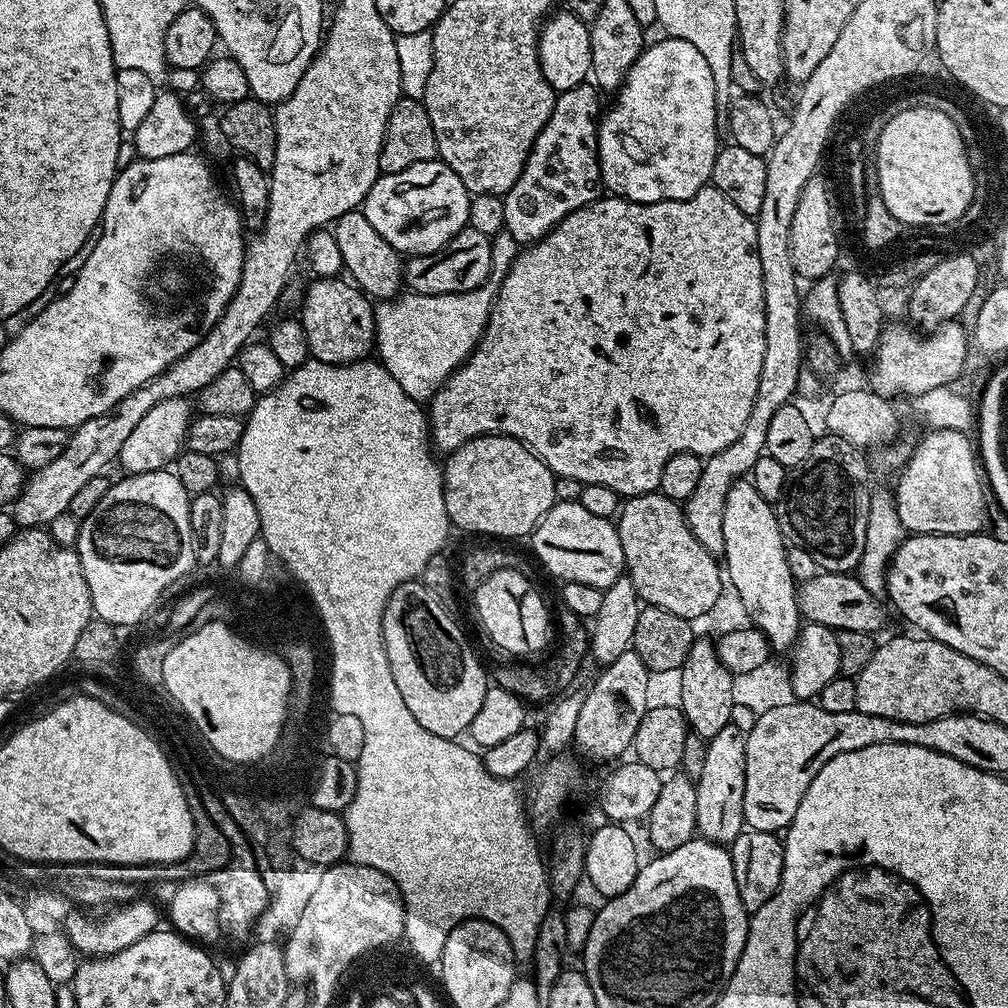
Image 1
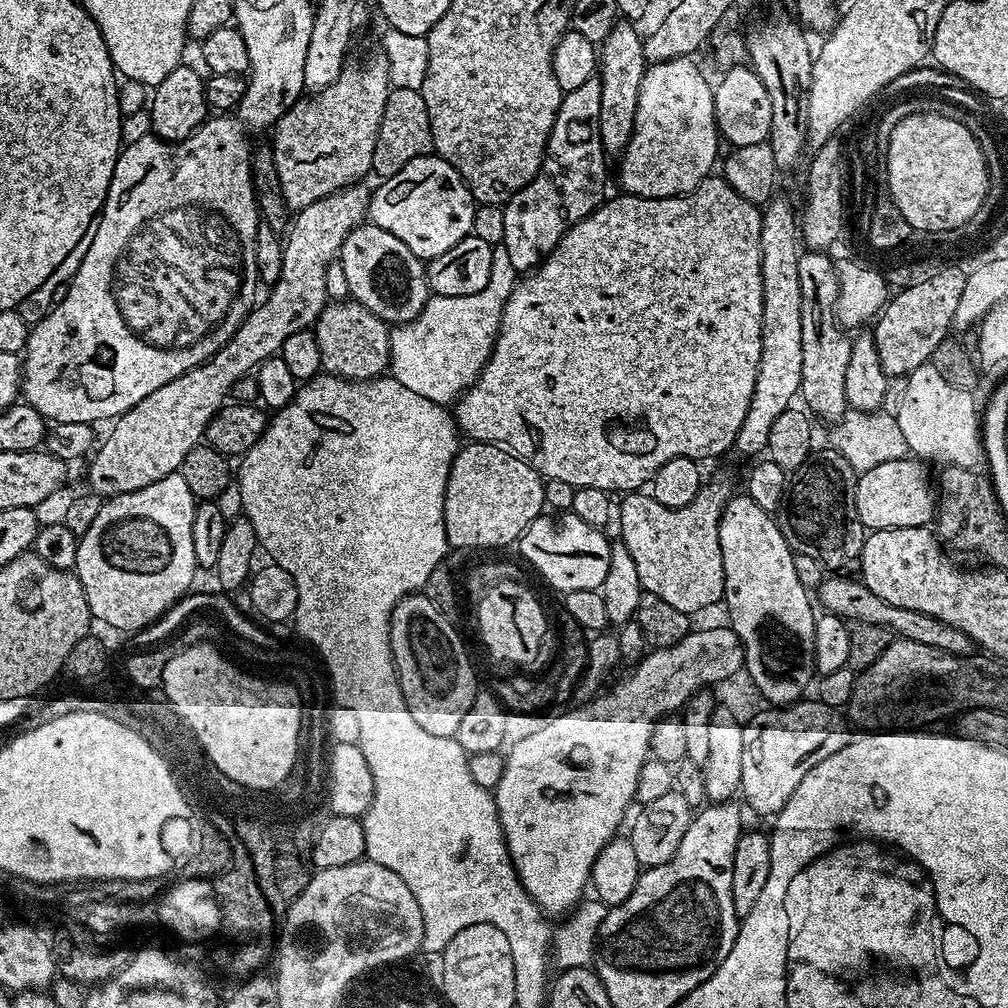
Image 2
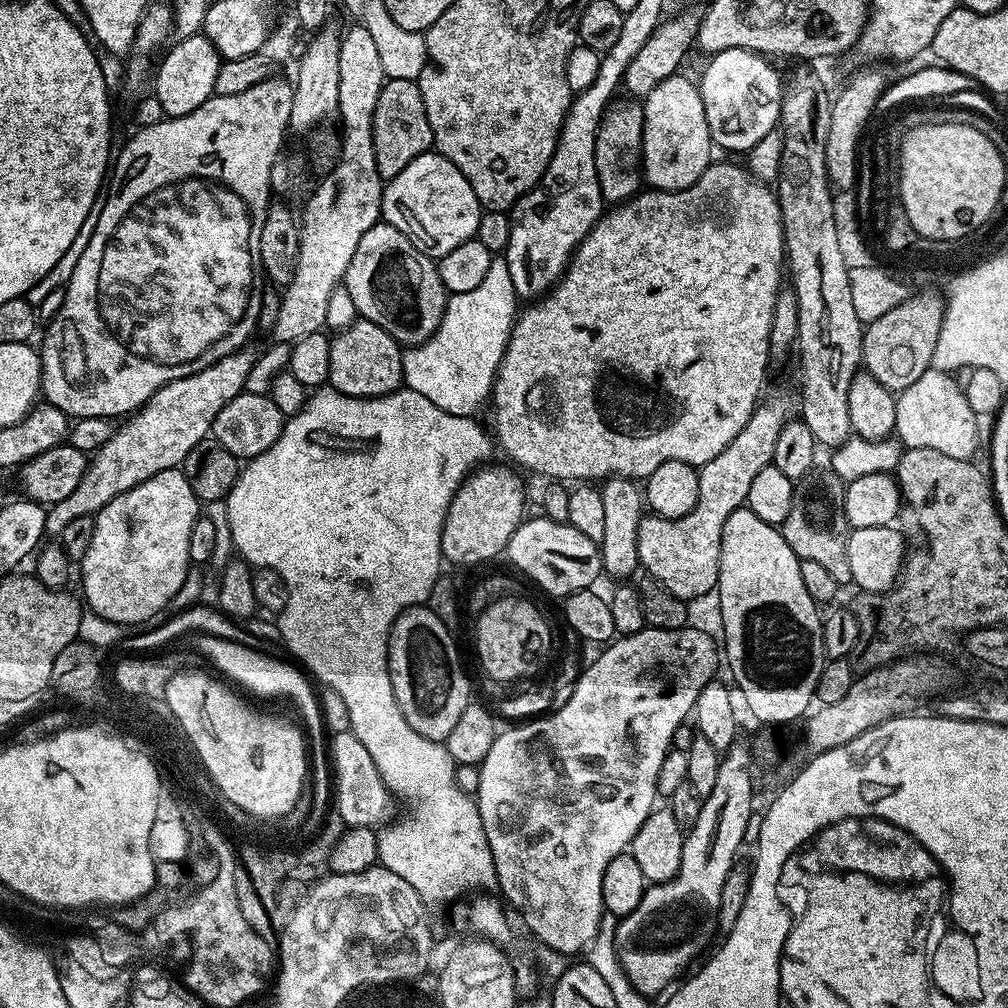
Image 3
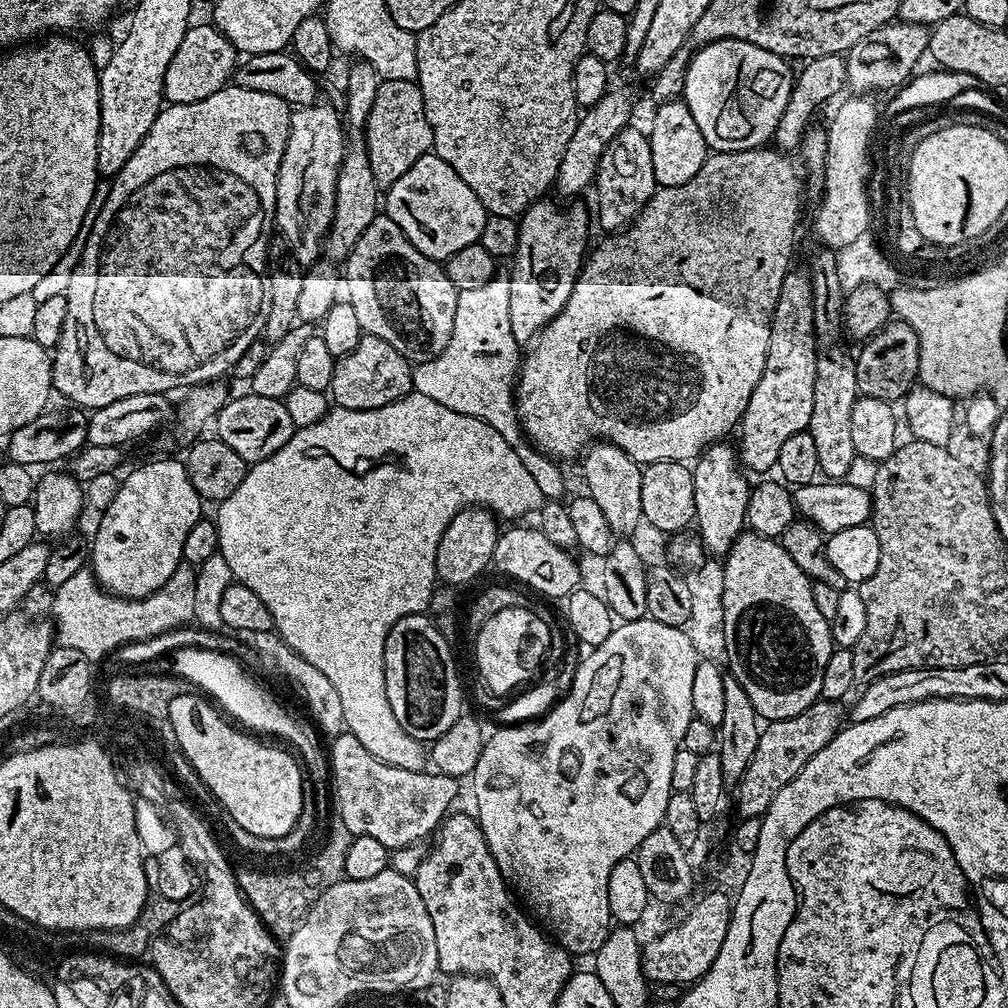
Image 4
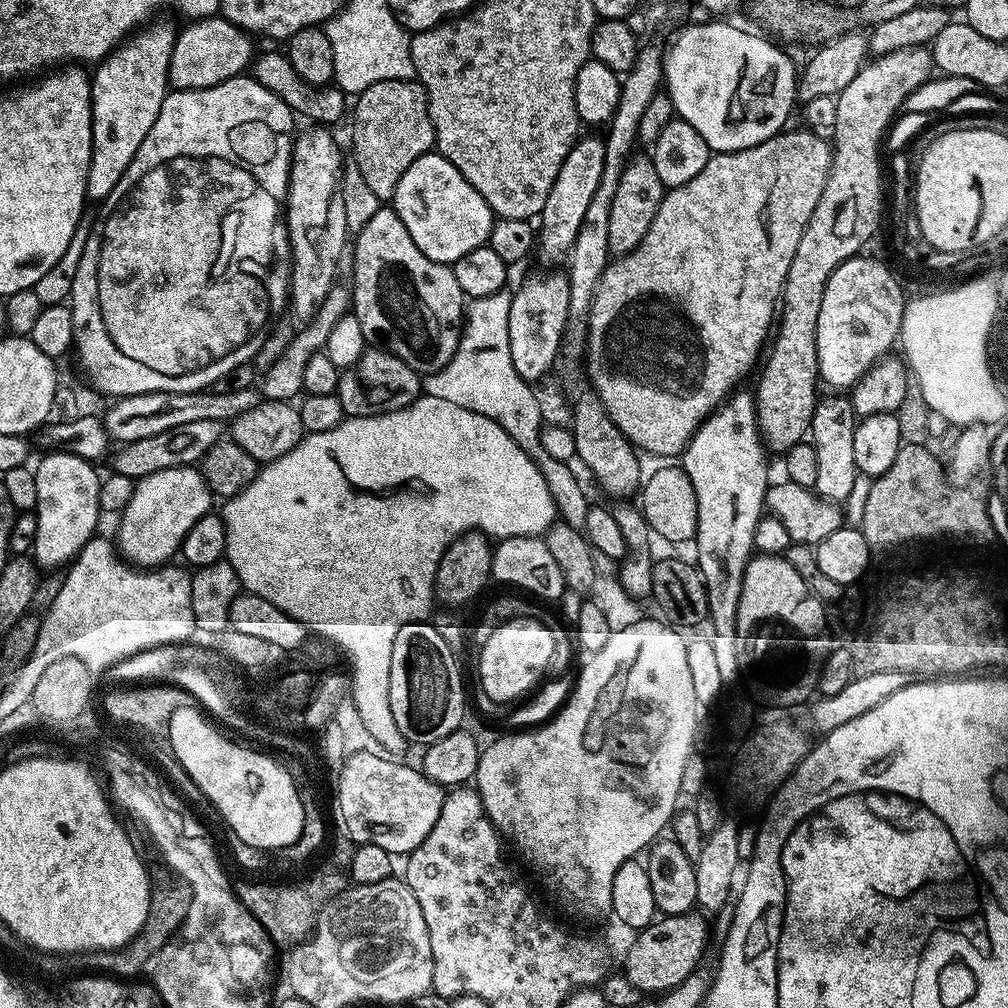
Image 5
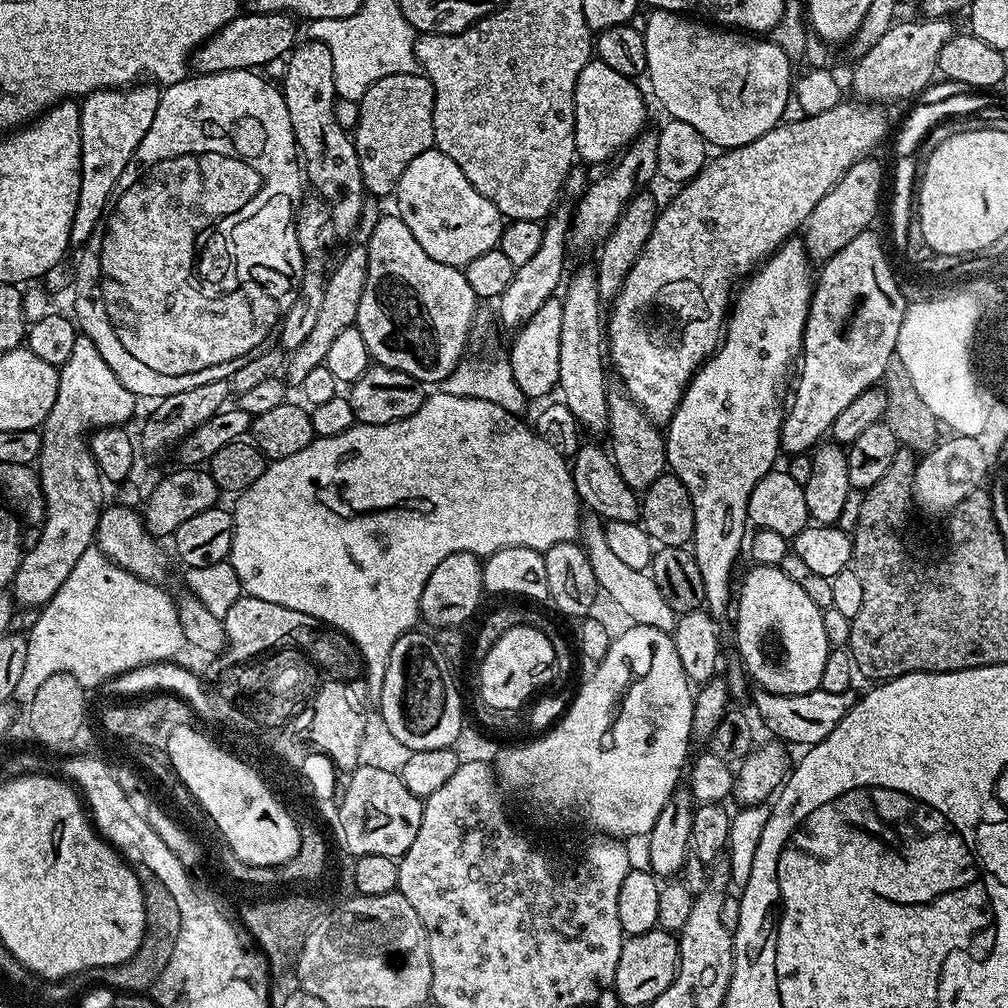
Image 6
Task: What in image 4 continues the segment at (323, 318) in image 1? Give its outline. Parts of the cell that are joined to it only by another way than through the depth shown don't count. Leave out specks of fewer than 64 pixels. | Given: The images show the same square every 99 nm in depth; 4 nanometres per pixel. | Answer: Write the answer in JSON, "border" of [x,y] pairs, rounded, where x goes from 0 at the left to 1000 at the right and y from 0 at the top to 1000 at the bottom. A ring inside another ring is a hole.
{"border":[[[358,332],[355,343],[334,356],[327,386],[328,400],[343,407],[371,407],[395,399],[410,388],[409,366],[407,358],[395,351],[387,339],[379,339],[374,333]]]}

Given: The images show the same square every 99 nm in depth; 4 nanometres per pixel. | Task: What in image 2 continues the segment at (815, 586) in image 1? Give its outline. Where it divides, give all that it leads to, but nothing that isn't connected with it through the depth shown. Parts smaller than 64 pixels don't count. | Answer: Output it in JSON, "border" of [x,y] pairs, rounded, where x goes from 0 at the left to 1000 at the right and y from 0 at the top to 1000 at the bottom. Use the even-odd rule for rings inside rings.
{"border":[[[837,569],[822,570],[814,576],[812,582],[812,588],[813,588],[813,595],[812,591],[813,602],[814,599],[814,604],[816,604],[817,607],[826,607],[828,611],[834,611],[837,615],[870,619],[872,623],[879,623],[882,628],[888,629],[890,632],[906,635],[907,637],[915,637],[915,641],[927,641],[938,649],[946,649],[947,651],[965,650],[966,640],[964,634],[954,625],[950,625],[946,621],[942,621],[929,613],[923,613],[923,609],[911,609],[911,605],[899,605],[895,601],[883,601],[883,597],[871,593],[871,589],[864,587],[852,574],[840,575]]]}

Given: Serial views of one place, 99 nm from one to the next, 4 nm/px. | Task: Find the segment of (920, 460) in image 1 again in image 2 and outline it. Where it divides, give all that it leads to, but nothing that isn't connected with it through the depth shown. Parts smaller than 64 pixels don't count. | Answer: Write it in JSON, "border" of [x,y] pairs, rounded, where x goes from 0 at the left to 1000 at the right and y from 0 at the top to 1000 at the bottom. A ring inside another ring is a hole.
{"border":[[[898,454],[889,457],[876,458],[867,462],[862,468],[852,469],[849,473],[849,505],[851,514],[858,525],[870,524],[916,524],[926,519],[931,508],[931,492],[927,480],[921,477],[921,468],[909,454]]]}

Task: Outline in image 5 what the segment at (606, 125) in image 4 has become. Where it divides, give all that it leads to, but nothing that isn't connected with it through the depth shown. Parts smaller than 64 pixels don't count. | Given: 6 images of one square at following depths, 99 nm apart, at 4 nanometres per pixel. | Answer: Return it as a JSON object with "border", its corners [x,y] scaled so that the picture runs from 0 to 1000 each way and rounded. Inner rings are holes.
{"border":[[[576,134],[568,143],[565,153],[562,153],[562,161],[554,169],[554,177],[550,177],[550,185],[546,185],[546,192],[542,192],[542,204],[538,204],[534,215],[534,254],[540,264],[556,264],[563,257],[563,249],[569,244],[569,236],[573,236],[573,224],[577,224],[577,215],[589,197],[589,188],[593,188],[593,181],[597,181],[597,164],[601,161],[601,145],[599,135]]]}

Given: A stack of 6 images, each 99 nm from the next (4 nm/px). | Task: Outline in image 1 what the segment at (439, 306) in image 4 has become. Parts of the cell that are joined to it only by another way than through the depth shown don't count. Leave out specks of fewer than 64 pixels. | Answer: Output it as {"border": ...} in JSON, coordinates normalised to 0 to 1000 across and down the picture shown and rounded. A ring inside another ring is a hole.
{"border":[[[352,208],[339,212],[331,221],[331,229],[335,248],[339,248],[344,273],[362,294],[376,300],[398,293],[399,283],[402,281],[402,259],[398,251],[389,246],[387,240],[383,240],[383,236],[379,236],[379,232],[371,228],[371,224],[367,224],[360,209]]]}

